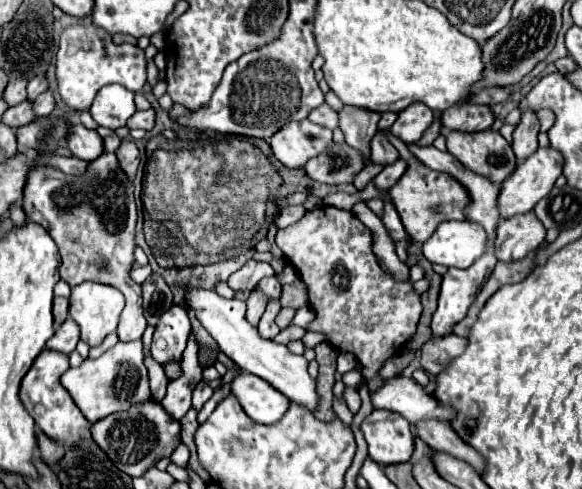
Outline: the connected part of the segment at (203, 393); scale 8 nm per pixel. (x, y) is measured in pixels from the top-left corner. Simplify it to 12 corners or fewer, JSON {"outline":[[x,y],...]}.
{"outline":[[201,381],[193,390],[192,407],[199,412],[214,390]]}

